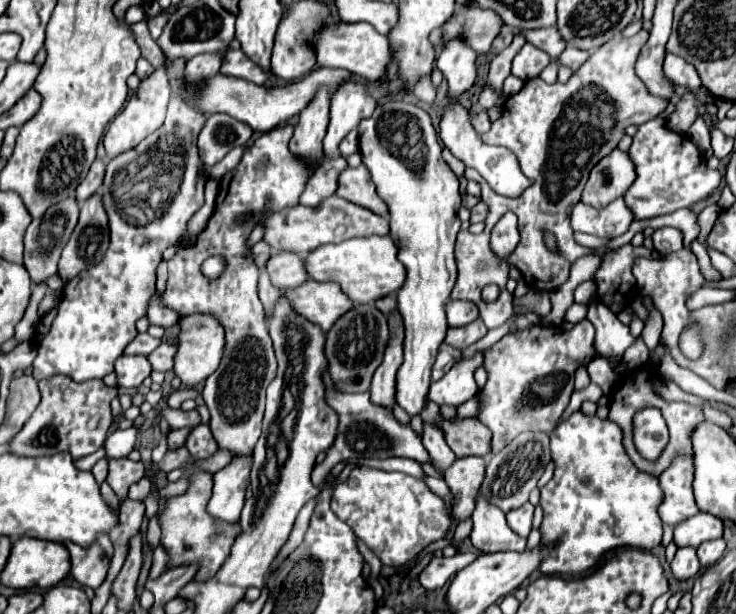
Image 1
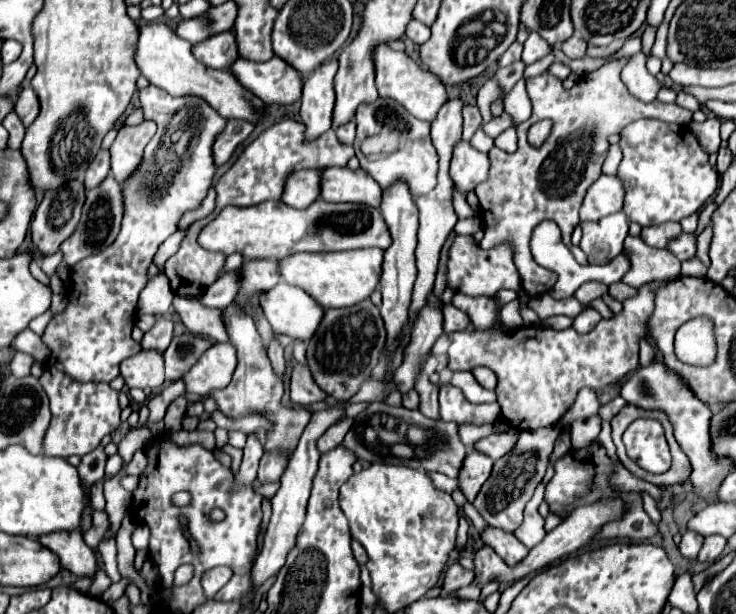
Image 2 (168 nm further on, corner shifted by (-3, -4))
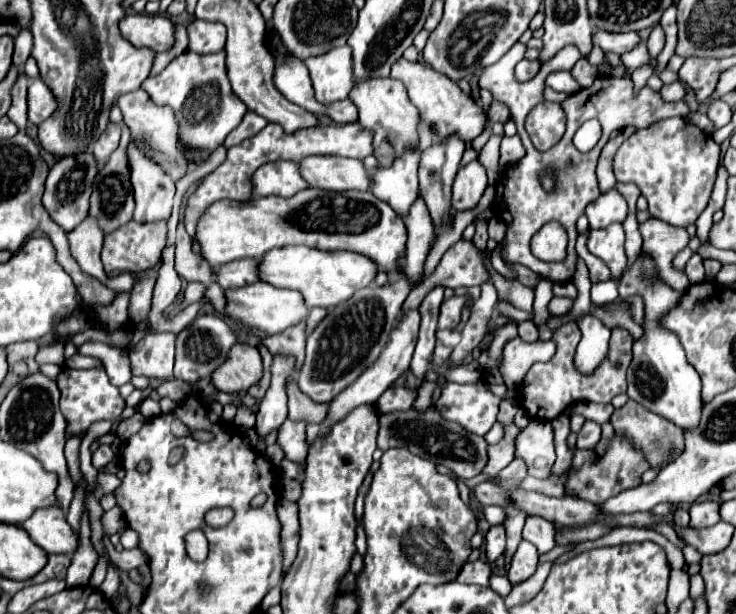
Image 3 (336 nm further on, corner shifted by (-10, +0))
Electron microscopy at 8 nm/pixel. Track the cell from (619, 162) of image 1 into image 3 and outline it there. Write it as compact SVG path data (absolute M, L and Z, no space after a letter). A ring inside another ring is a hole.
M610 190L586 206L590 228L606 228L614 222L624 222L628 216L626 200L620 192Z

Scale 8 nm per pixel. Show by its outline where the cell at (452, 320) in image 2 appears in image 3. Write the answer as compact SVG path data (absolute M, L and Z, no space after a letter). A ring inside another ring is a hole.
M466 294L464 296L452 296L450 300L442 302L440 308L440 320L438 320L438 328L456 328L462 316L462 308L468 302Z

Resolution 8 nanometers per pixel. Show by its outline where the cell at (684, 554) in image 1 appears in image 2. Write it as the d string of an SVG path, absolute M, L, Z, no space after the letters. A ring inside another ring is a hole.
M687 530L687 532L683 534L681 544L679 544L679 552L681 552L681 556L685 556L687 560L695 560L697 554L699 554L699 550L701 550L701 544L703 544L703 538L697 536L695 532Z

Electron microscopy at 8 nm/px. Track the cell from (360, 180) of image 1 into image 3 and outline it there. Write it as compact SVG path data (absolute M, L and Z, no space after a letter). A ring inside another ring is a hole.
M308 156L298 162L300 176L308 180L312 188L346 192L368 190L370 178L360 160L342 156Z

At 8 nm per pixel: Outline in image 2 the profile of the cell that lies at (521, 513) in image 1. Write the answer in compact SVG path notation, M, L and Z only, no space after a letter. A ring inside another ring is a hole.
M537 486L533 498L529 500L527 508L525 508L525 520L521 522L521 526L513 532L527 548L533 548L535 544L539 544L545 538L545 530L543 530L543 516L537 512L539 504L543 502L543 486Z

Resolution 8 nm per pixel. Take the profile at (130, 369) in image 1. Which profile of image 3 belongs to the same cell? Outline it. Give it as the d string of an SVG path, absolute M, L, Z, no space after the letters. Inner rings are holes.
M156 332L142 338L130 350L132 374L170 380L174 366L174 346L176 346L174 342L176 342L176 334L170 332Z

